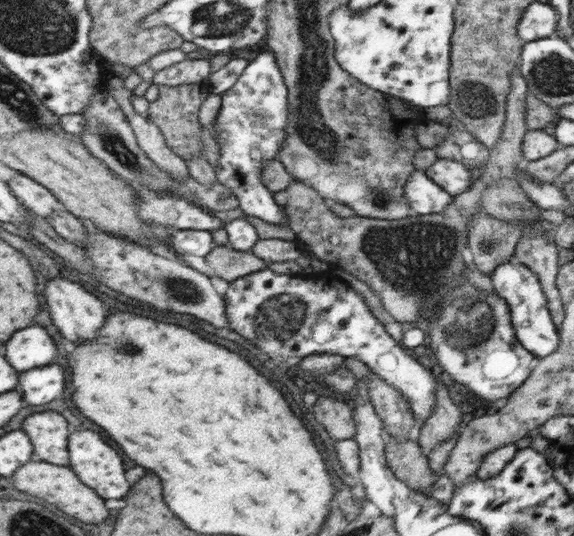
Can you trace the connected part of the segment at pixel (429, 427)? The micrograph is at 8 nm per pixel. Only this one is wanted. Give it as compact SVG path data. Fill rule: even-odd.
M437 382L437 402L434 410L429 416L428 423L423 424L421 429L417 430L415 438L421 449L425 449L425 456L431 452L433 446L453 436L457 424L463 417L461 408L453 402L449 391L450 388L442 382Z

